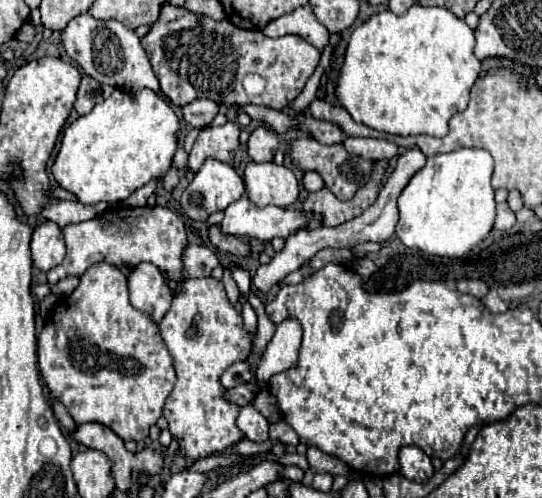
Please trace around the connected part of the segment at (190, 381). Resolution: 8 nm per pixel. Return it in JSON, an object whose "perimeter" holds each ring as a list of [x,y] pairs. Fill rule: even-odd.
{"perimeter":[[[212,276],[182,280],[158,328],[178,374],[178,382],[164,404],[164,418],[168,420],[170,434],[180,444],[180,454],[198,460],[240,442],[244,438],[236,426],[240,406],[226,402],[226,388],[220,384],[220,376],[228,366],[250,356],[254,334],[244,330],[244,320],[230,304],[224,284]],[[188,332],[192,332],[192,336],[186,336]]]}

